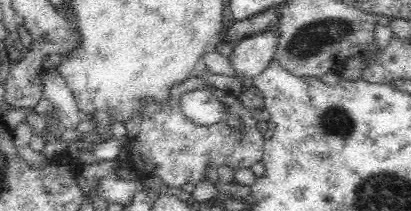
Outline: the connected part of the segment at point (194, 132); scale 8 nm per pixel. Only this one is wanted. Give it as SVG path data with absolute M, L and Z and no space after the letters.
M174 84L169 88L165 101L156 101L150 95L141 98L143 120L140 134L130 140L128 147L128 173L140 181L147 181L150 177L154 180L159 178L171 190L178 190L188 183L198 184L205 178L206 170L210 167L218 169L228 166L236 171L261 162L265 139L251 112L244 108L243 125L238 130L222 123L194 125L182 113L182 95L182 88Z

